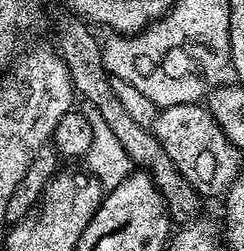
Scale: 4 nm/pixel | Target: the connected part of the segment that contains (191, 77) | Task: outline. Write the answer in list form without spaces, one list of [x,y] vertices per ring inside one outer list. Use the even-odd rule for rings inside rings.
[[[150,30],[144,31],[134,38],[111,39],[115,40],[109,41],[108,44],[106,41],[102,45],[103,61],[105,62],[105,70],[108,76],[121,82],[129,82],[129,86],[134,86],[136,90],[141,90],[141,94],[145,94],[145,98],[149,98],[149,102],[153,102],[156,109],[181,106],[182,104],[199,104],[208,95],[207,80],[203,77],[203,72],[199,69],[198,62],[191,57],[192,53],[190,51],[177,50],[176,48],[173,50],[157,50]]]

